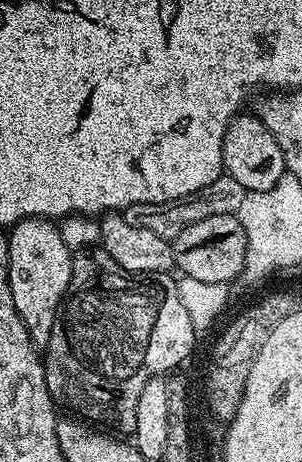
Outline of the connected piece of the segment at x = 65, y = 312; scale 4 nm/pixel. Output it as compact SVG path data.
M100 246L93 247L91 250L77 252L73 255L72 277L68 283L68 293L64 295L64 302L60 306L60 313L56 315L54 330L50 330L50 342L42 356L48 393L51 394L53 401L55 401L61 409L69 408L69 410L72 411L69 413L75 414L77 417L83 418L93 425L103 426L105 429L111 430L116 434L135 433L136 419L138 418L138 398L142 398L142 390L146 384L151 380L163 377L165 374L176 370L171 370L171 368L178 367L179 364L191 354L192 347L195 346L196 340L198 340L198 334L190 322L190 314L186 314L186 306L182 306L182 298L176 289L177 281L175 279L171 280L172 278L173 277L168 274L147 276L146 274L124 272L114 262L114 258L110 258L110 254L106 254L103 247Z

